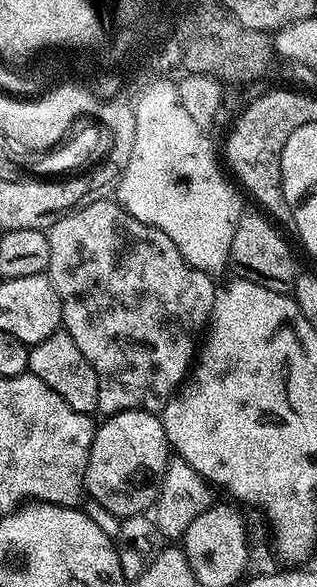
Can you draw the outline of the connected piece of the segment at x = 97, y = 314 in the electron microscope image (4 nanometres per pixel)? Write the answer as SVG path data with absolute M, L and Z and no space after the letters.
M115 198L94 199L59 216L46 231L50 245L50 261L46 274L62 301L62 317L64 318L62 327L70 337L74 337L74 345L78 345L78 349L82 349L82 357L86 357L86 361L90 361L90 369L94 369L94 373L98 377L96 411L99 414L102 413L101 416L117 415L120 411L160 413L163 412L165 405L176 394L181 384L185 382L186 376L193 366L194 347L192 351L192 335L188 332L188 327L201 326L200 328L203 328L209 322L217 284L214 282L213 276L191 267L182 257L182 253L178 253L178 245L174 245L174 241L170 241L170 237L166 237L166 233L135 219L127 209L120 206Z

